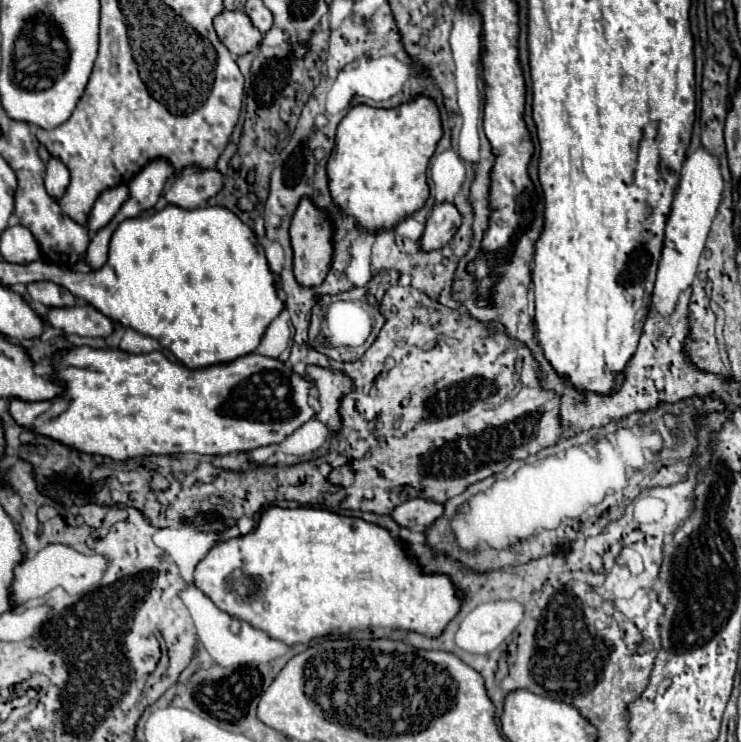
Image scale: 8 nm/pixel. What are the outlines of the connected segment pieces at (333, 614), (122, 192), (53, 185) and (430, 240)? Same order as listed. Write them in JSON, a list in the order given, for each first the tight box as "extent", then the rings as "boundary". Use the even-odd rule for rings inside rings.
[{"extent":[193,507,459,645],"boundary":[[[269,507],[261,513],[255,529],[247,535],[239,535],[239,537],[231,537],[231,539],[219,539],[209,553],[205,555],[205,559],[201,559],[193,571],[193,585],[205,593],[221,611],[243,619],[247,623],[251,623],[255,629],[267,633],[273,639],[279,639],[287,645],[295,645],[295,643],[309,643],[315,637],[325,637],[325,635],[341,635],[341,633],[349,633],[353,629],[367,629],[371,625],[375,627],[389,627],[389,629],[403,629],[403,631],[417,631],[421,635],[427,637],[437,637],[445,625],[457,615],[459,611],[459,599],[455,595],[455,585],[451,583],[451,579],[447,575],[423,575],[417,565],[405,555],[403,545],[399,541],[395,541],[383,527],[367,523],[363,519],[355,519],[355,517],[343,517],[337,513],[331,513],[327,509],[313,509],[313,507],[295,507],[295,509],[281,509],[281,507]]]},{"extent":[87,185,129,233],"boundary":[[[117,185],[109,191],[103,191],[101,197],[97,199],[97,203],[93,205],[91,215],[89,215],[89,223],[87,223],[89,231],[95,233],[101,227],[105,227],[127,199],[129,199],[129,187],[127,185]]]},{"extent":[45,157,69,199],"boundary":[[[51,157],[49,163],[47,163],[47,175],[45,175],[47,193],[51,197],[59,199],[65,193],[67,185],[69,185],[69,169],[61,163],[61,159]]]},{"extent":[419,203,461,251],"boundary":[[[453,203],[435,205],[431,211],[431,217],[427,217],[425,221],[425,231],[419,239],[421,249],[433,251],[437,247],[443,247],[455,235],[459,225],[461,225],[461,215]]]}]

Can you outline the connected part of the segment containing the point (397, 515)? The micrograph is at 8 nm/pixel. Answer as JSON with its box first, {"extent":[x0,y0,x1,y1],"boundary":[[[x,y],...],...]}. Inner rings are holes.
{"extent":[391,499,441,531],"boundary":[[[411,499],[401,505],[397,505],[391,511],[391,517],[411,531],[423,531],[429,527],[437,517],[441,517],[441,505],[425,499]]]}

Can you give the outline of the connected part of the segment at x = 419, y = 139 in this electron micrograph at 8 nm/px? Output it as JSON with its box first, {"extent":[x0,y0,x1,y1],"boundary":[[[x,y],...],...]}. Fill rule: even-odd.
{"extent":[327,95,441,233],"boundary":[[[425,95],[397,109],[353,107],[339,123],[335,147],[327,163],[333,203],[343,215],[353,217],[363,231],[381,233],[395,227],[425,205],[429,197],[427,165],[441,135],[437,105]]]}

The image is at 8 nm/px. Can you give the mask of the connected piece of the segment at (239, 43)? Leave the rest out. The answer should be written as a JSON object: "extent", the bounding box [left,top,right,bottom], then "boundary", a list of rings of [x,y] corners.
{"extent":[215,11,261,55],"boundary":[[[223,11],[215,17],[215,31],[233,55],[247,55],[259,47],[261,33],[251,25],[245,11]]]}

